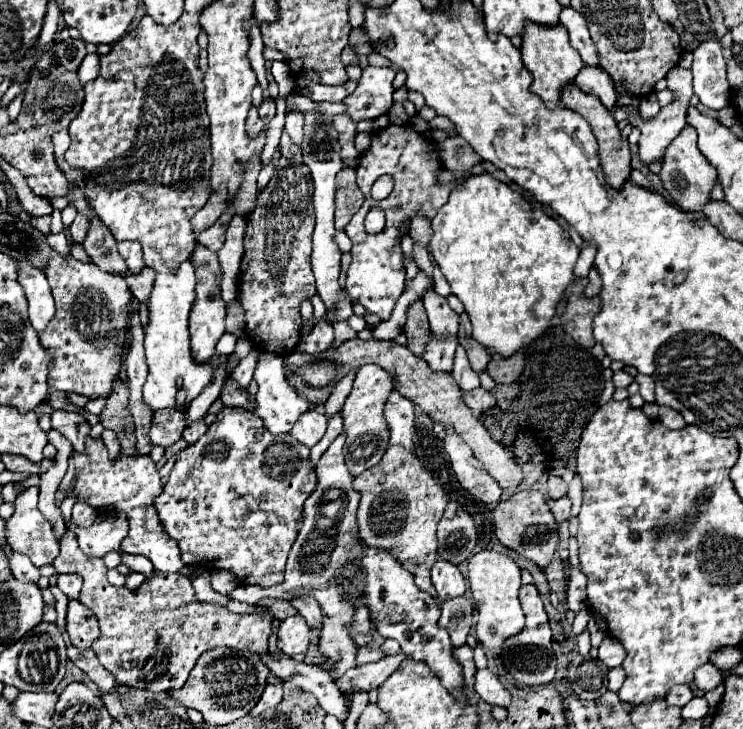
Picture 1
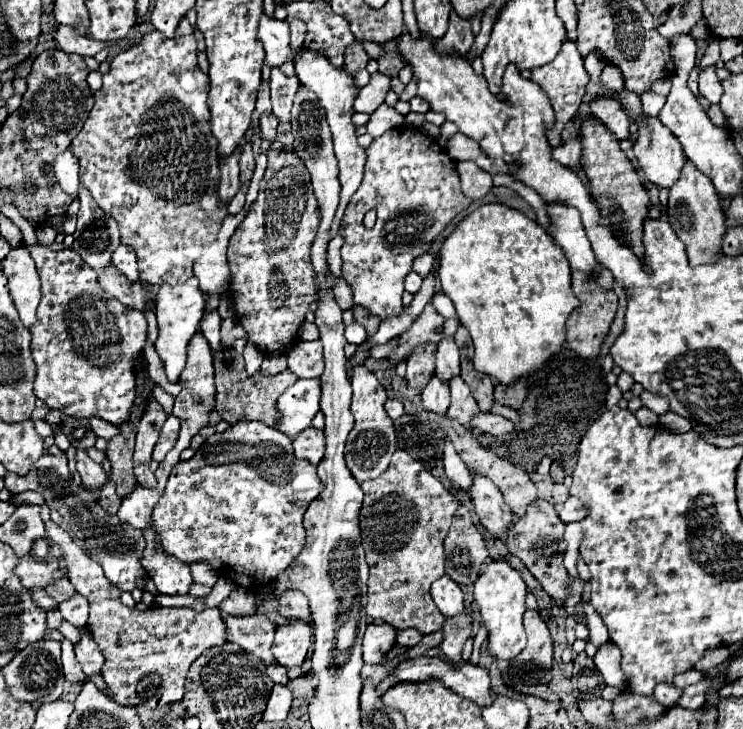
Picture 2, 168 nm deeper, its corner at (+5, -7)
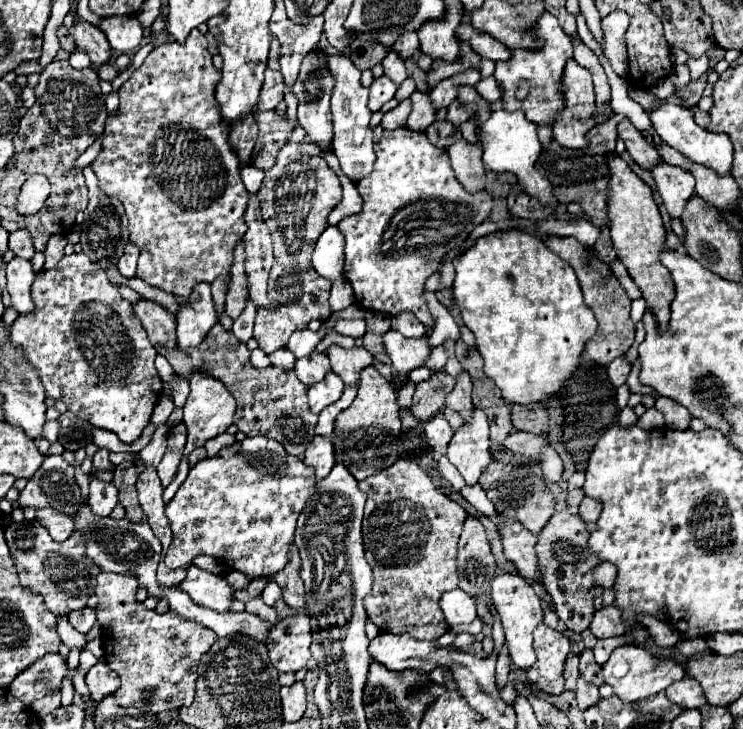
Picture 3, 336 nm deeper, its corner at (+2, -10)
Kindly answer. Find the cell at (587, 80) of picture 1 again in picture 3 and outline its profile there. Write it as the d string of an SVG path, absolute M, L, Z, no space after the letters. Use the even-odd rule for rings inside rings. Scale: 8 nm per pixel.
M624 118L624 120L618 124L616 130L618 130L618 138L624 140L626 150L630 152L630 156L632 156L632 160L634 160L636 164L640 164L640 166L646 168L646 170L650 170L652 166L660 164L662 158L658 156L656 148L644 140L644 136L634 128L634 124L632 124L628 118Z

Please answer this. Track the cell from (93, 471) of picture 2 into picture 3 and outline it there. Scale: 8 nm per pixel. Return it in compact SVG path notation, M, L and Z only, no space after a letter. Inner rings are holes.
M90 480L88 502L98 516L108 516L118 502L118 488L114 482L106 484L104 480Z

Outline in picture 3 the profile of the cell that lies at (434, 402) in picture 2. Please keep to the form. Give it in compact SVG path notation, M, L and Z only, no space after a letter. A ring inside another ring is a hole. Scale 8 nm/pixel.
M444 412L426 420L424 422L424 432L426 432L428 444L434 448L434 458L438 460L442 454L446 454L446 446L448 446L450 438L454 436L454 430L450 428L448 420L444 418Z

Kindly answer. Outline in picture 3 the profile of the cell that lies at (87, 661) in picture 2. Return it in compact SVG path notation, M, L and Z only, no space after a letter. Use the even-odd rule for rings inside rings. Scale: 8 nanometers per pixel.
M98 660L86 674L86 686L96 702L100 702L104 696L112 694L120 684L118 674L110 670L110 666L104 660Z

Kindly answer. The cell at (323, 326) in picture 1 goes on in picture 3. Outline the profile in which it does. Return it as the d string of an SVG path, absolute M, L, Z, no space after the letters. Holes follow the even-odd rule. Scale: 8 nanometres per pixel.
M312 352L312 354L296 360L294 372L302 384L312 386L312 384L320 382L326 376L326 372L330 372L330 360L324 352Z

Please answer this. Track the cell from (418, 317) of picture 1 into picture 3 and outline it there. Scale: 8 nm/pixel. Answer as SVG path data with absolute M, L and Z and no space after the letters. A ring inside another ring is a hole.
M432 372L428 380L422 380L416 384L416 392L414 392L414 402L410 412L420 418L422 422L432 418L436 412L440 412L444 408L444 396L454 388L454 378L444 372Z

